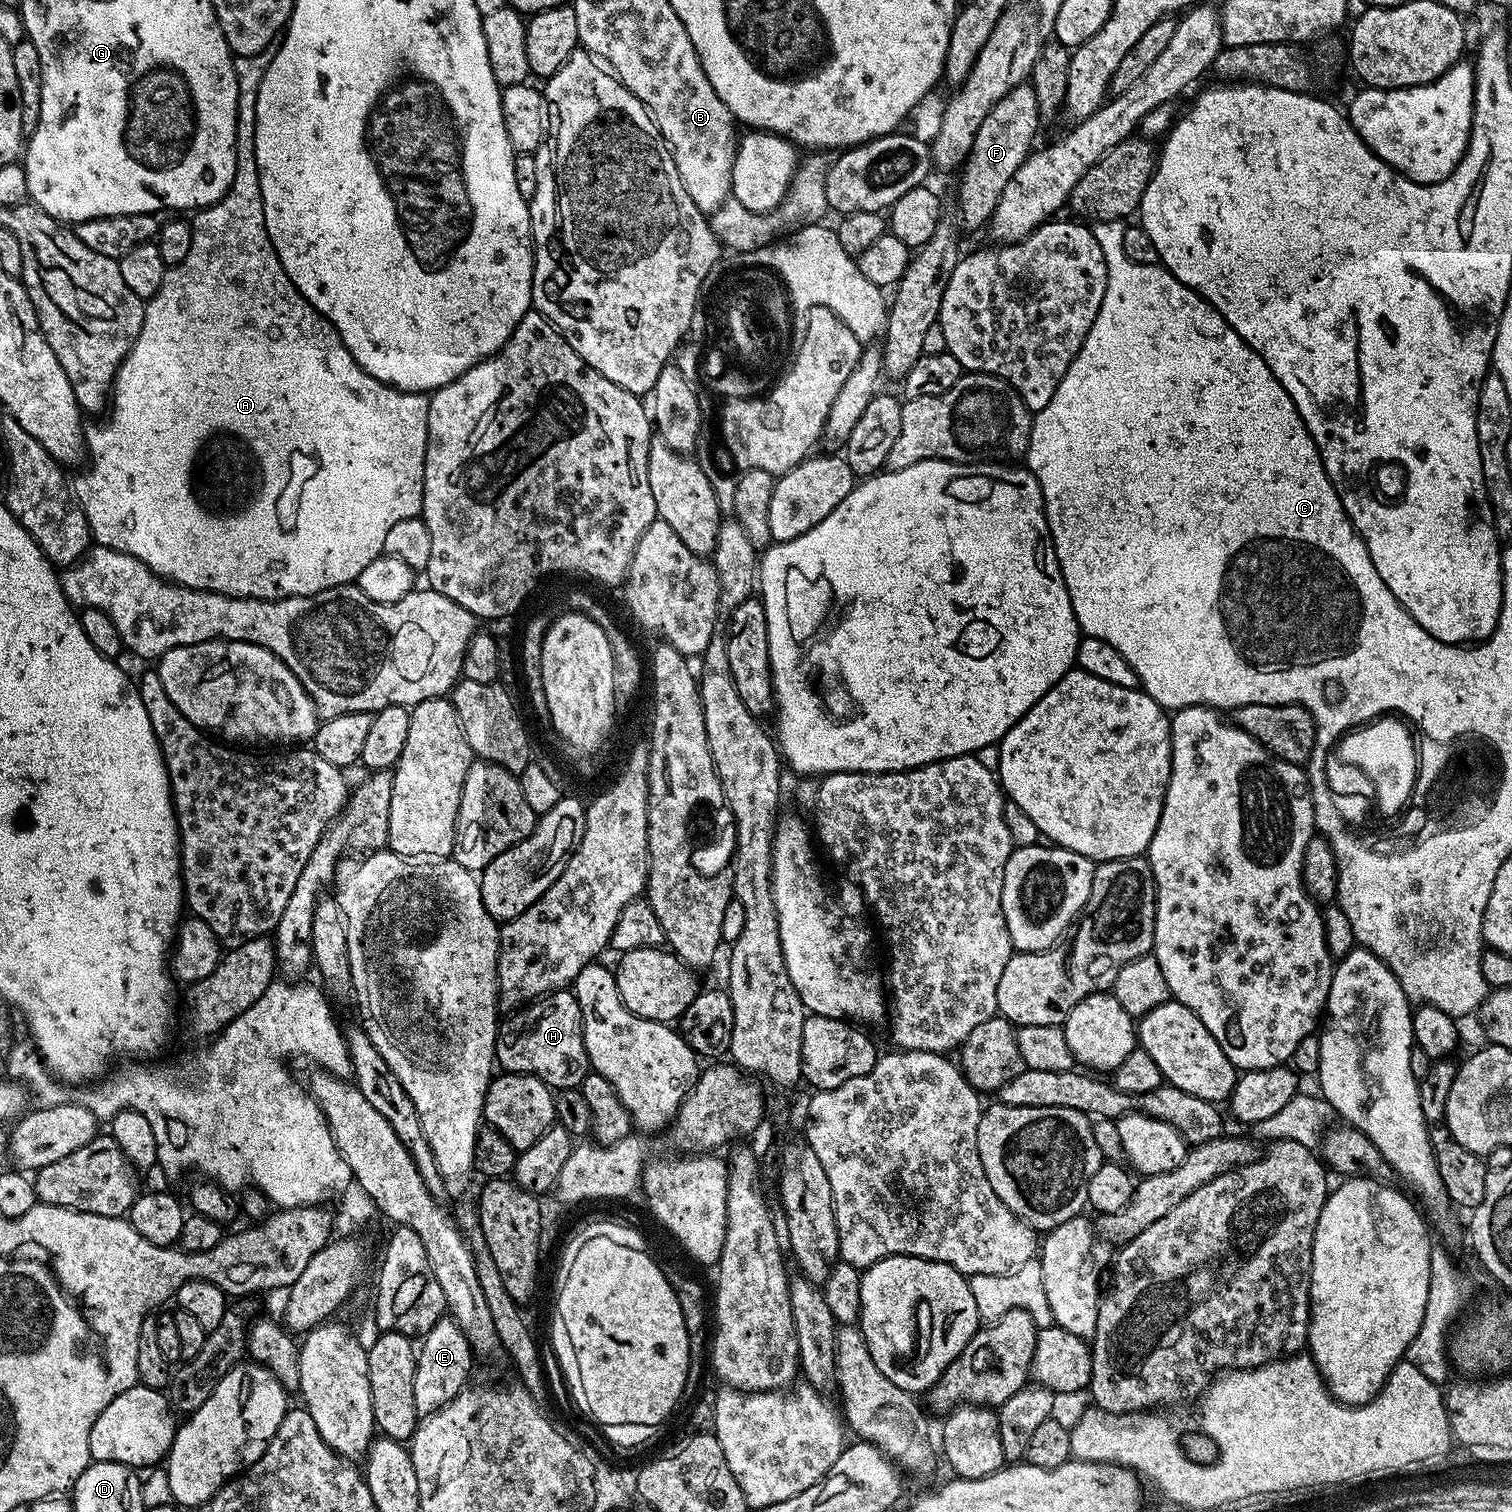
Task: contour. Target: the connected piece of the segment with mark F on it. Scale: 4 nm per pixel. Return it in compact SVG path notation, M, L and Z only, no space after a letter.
M1028 82L1014 86L1014 90L1010 90L1010 94L999 100L990 114L986 114L959 173L956 208L960 211L961 225L964 223L968 228L980 228L991 221L998 198L1002 198L1002 190L1006 190L1006 182L1014 178L1014 170L1018 170L1029 152L1033 151L1040 123L1042 117L1038 110L1038 98Z

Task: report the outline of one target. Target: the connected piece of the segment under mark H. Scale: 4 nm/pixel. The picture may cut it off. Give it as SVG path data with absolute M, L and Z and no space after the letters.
M557 990L513 1011L496 1034L496 1064L505 1073L536 1076L553 1090L579 1088L588 1077L590 1065L584 1041L582 1010L572 990Z

